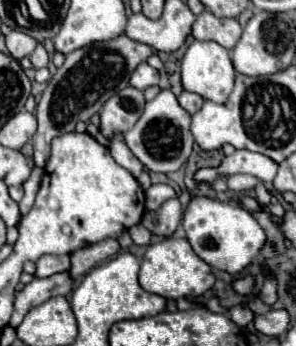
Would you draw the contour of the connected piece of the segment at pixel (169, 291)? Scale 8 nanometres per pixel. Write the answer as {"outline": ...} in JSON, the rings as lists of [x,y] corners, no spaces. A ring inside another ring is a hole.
{"outline":[[[168,237],[148,245],[140,265],[140,285],[144,291],[160,295],[164,299],[196,299],[214,285],[212,267],[206,265],[190,247],[186,239]]]}

